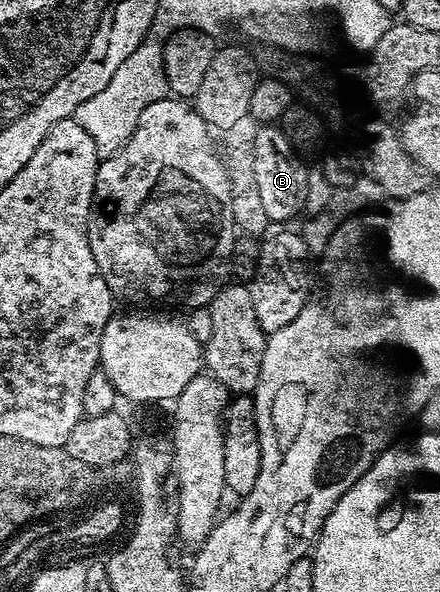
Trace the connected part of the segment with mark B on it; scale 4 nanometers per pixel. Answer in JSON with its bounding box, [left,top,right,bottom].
[249,75,308,222]

